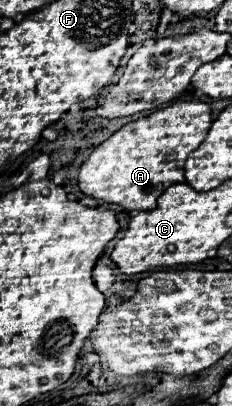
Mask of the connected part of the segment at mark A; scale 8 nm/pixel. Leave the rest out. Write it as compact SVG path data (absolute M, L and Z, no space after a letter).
M176 100L168 104L166 108L160 108L152 112L150 116L138 118L126 126L122 126L118 132L114 132L106 142L94 148L92 156L80 166L78 174L78 188L94 198L100 198L104 202L120 204L122 208L130 210L152 210L156 208L158 196L176 182L184 182L184 164L190 152L200 146L200 142L206 138L212 124L210 106L206 102L196 100Z

